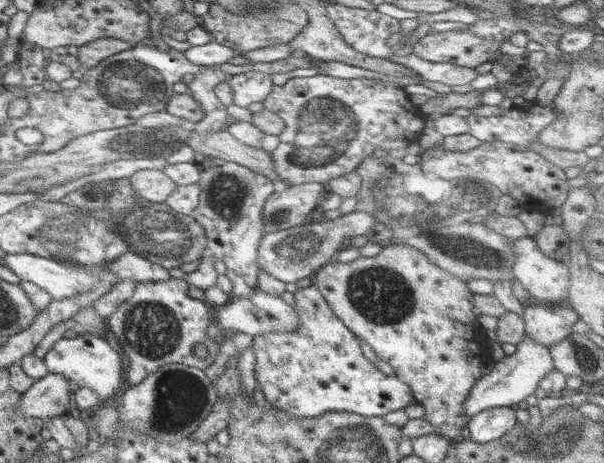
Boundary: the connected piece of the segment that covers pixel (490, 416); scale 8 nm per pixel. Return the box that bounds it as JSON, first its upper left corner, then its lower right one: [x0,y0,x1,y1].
[464,407,516,444]

